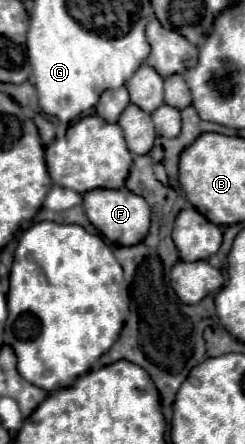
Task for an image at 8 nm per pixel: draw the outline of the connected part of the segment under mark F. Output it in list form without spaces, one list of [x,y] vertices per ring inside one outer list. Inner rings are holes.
[[[97,188],[93,192],[85,192],[83,208],[85,208],[89,222],[113,244],[119,244],[119,246],[139,244],[149,230],[149,216],[151,216],[149,204],[141,196],[133,194],[127,188],[119,188],[119,190]]]

